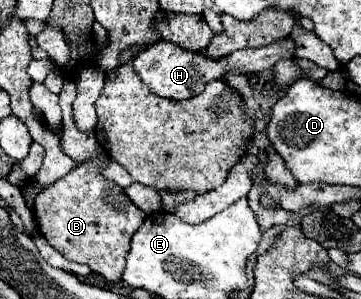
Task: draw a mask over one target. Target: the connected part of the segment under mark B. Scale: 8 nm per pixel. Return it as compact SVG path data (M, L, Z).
M73 168L69 174L59 178L35 198L35 220L39 224L39 232L57 252L73 262L87 264L91 272L103 276L109 282L115 282L123 274L131 236L143 224L145 212L135 208L135 204L131 204L127 196L123 196L123 188L119 188L117 184L107 184L107 180L103 180L103 176L95 172L95 168Z

